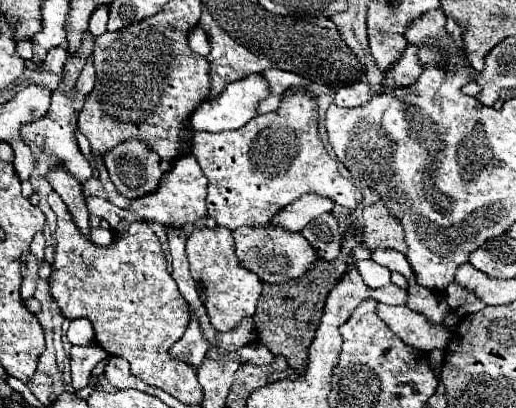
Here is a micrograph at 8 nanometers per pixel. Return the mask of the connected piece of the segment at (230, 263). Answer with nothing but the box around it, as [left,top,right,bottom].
[187,228,261,332]

